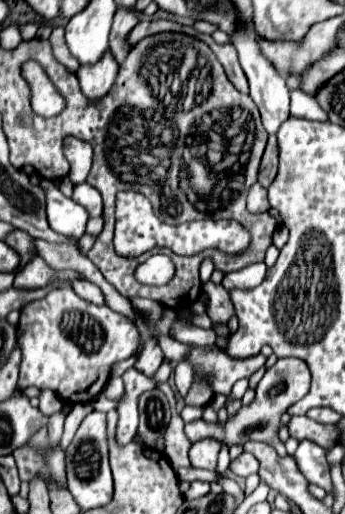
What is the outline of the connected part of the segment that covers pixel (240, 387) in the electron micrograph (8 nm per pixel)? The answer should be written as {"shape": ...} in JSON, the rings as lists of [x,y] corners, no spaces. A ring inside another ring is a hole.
{"shape":[[[243,378],[238,380],[234,385],[231,390],[230,395],[227,397],[225,405],[228,406],[228,404],[237,399],[241,399],[246,392],[246,390],[249,387],[249,382],[247,378]]]}

